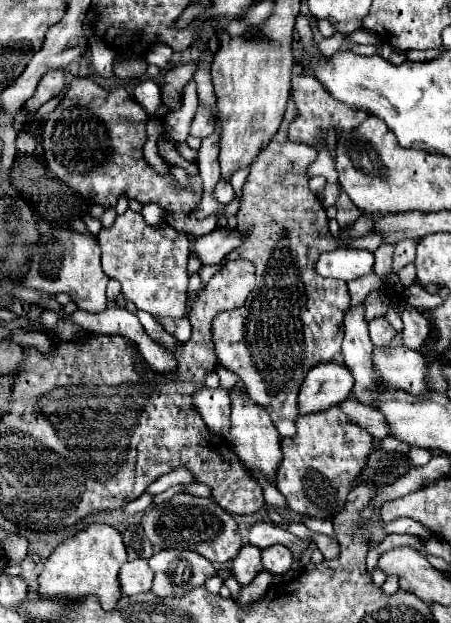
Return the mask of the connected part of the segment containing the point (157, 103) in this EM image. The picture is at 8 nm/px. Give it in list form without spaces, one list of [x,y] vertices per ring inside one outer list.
[[[145,79],[137,85],[135,89],[135,101],[139,105],[145,107],[145,111],[149,115],[157,115],[157,111],[161,109],[161,91],[159,91],[159,85],[151,79]]]

